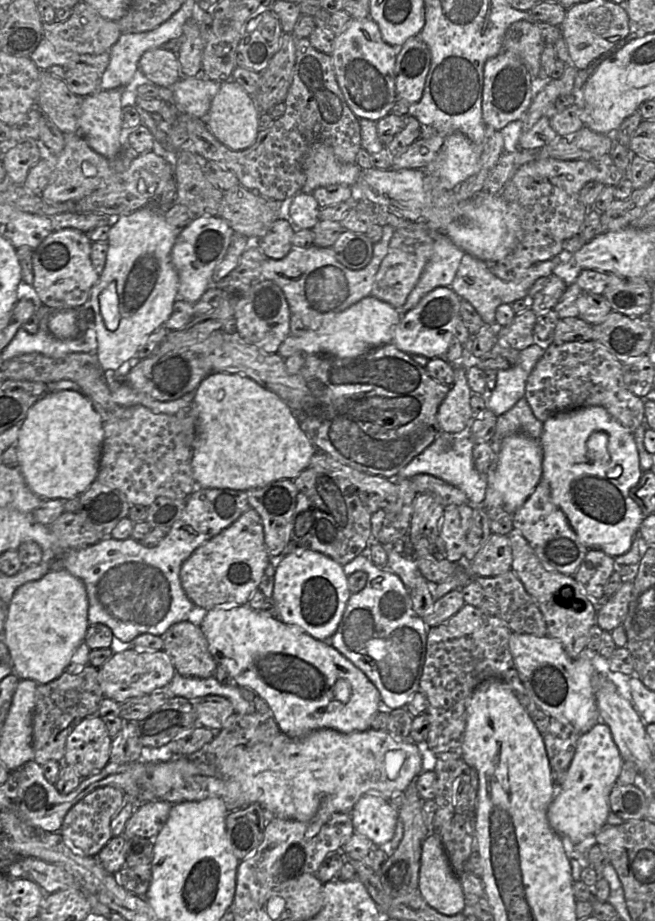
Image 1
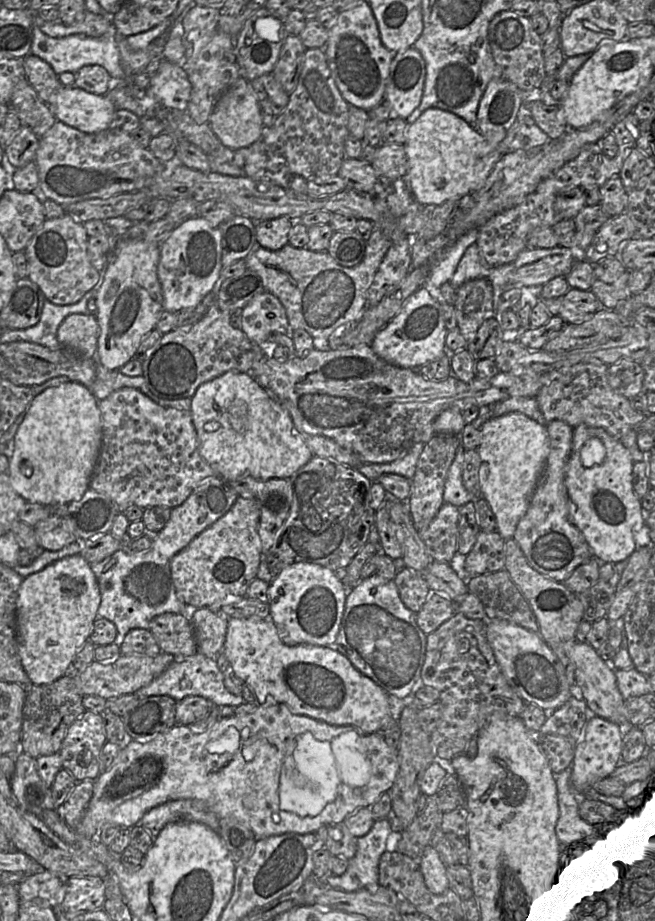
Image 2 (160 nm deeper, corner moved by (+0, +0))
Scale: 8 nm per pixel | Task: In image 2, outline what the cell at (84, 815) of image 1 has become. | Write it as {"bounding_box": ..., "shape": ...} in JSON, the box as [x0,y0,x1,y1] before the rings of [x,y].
{"bounding_box":[57,781,93,830],"shape":[[[78,781],[66,801],[57,808],[66,825],[75,830],[82,820],[93,794],[93,781]]]}

